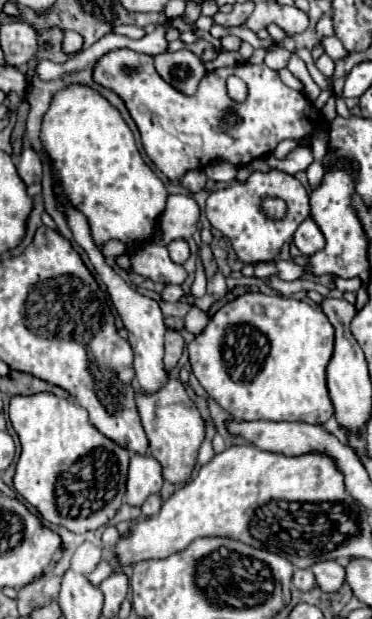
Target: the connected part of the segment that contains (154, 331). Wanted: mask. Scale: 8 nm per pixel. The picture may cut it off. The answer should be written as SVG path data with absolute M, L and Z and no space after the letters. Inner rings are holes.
M63 199L61 203L63 203L63 215L65 215L67 223L69 223L69 229L73 233L73 239L87 253L91 265L95 267L97 275L105 283L105 289L107 289L107 293L111 297L113 307L117 309L117 313L119 313L119 317L123 321L123 327L129 331L129 343L131 343L131 349L133 349L133 355L135 355L135 375L137 375L139 389L145 391L145 393L157 391L167 381L167 375L165 375L165 369L163 369L163 335L165 335L167 327L163 323L163 313L159 309L159 303L153 301L153 299L149 299L147 295L139 293L131 285L127 285L113 271L113 267L109 267L109 263L105 261L101 249L95 245L95 241L91 237L91 229L89 229L89 223L87 223L87 217L79 209L75 209L67 199Z

